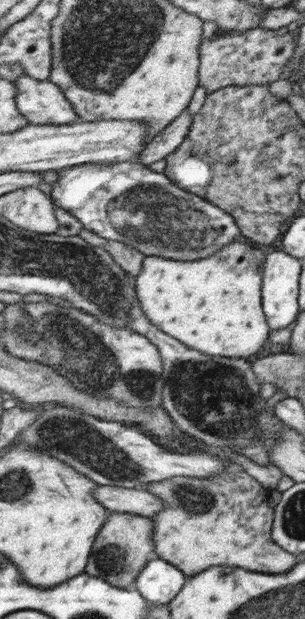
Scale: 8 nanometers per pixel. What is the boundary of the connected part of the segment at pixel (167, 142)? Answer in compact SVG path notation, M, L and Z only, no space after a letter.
M187 111L183 113L178 119L174 120L167 129L139 155L140 161L144 165L151 166L153 163L162 159L168 160L177 149L186 141L193 125L194 116L190 116Z

